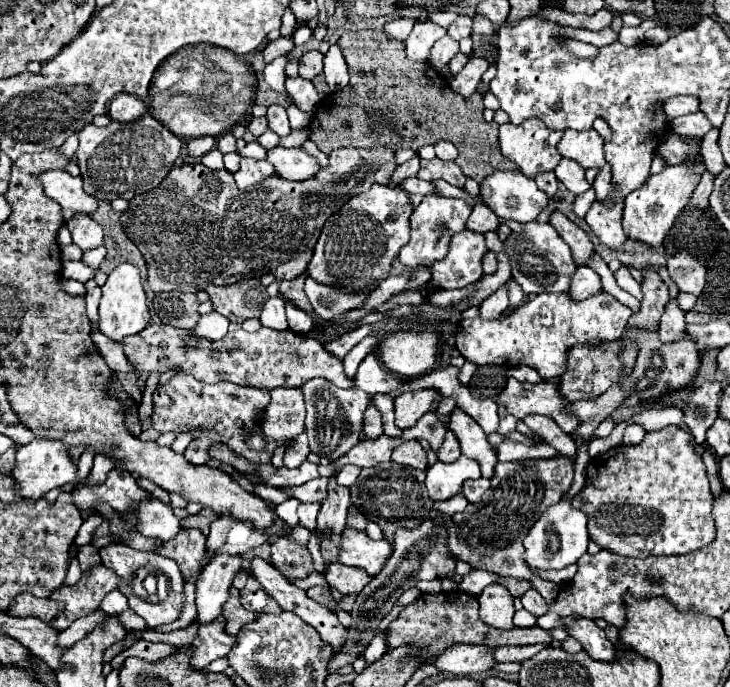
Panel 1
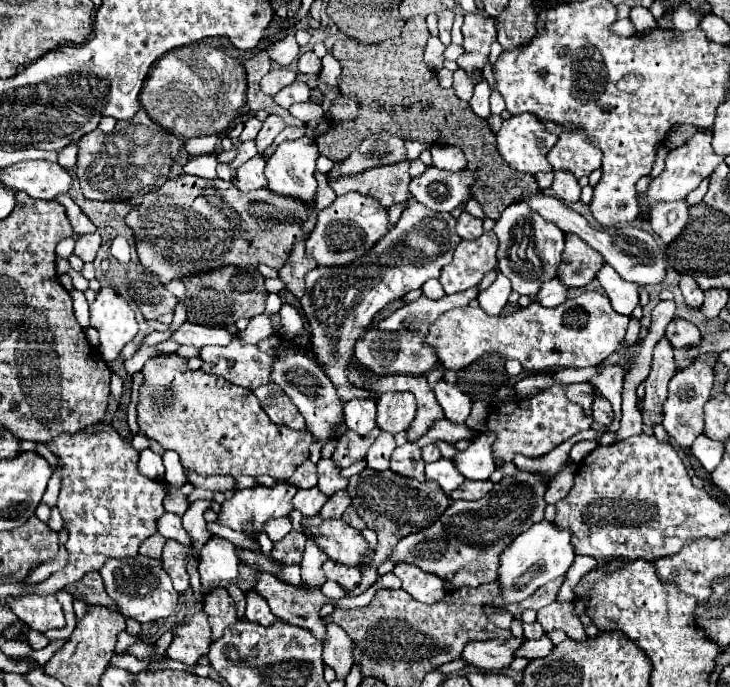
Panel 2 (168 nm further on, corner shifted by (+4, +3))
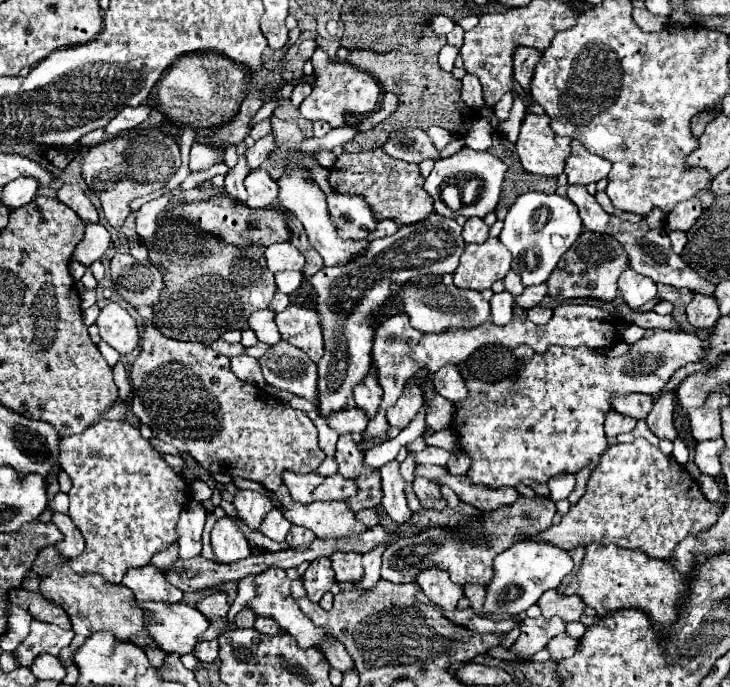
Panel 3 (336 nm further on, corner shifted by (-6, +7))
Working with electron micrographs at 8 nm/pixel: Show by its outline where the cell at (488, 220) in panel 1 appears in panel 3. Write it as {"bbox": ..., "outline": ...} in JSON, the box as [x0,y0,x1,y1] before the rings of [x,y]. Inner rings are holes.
{"bbox":[462,219,488,243],"outline":[[[468,219],[462,227],[462,237],[466,243],[484,243],[488,239],[488,225],[482,219]]]}

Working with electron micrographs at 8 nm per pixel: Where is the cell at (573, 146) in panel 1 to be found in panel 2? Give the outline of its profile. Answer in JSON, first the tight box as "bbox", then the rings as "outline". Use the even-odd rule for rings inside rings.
{"bbox":[548,129,602,179],"outline":[[[582,129],[562,133],[558,143],[548,153],[548,161],[554,169],[568,169],[578,179],[598,169],[600,159],[602,151],[588,139],[586,131]]]}

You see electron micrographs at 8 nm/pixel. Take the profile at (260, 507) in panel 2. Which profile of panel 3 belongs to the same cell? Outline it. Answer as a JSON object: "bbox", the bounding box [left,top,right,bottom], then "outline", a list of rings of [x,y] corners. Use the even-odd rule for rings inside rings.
{"bbox":[284,471,324,503],"outline":[[[292,471],[284,473],[284,483],[286,483],[286,487],[290,489],[292,499],[296,499],[298,503],[312,503],[312,501],[314,501],[312,491],[314,491],[322,481],[324,481],[324,477],[318,475],[318,473],[304,473],[304,475],[292,473]]]}

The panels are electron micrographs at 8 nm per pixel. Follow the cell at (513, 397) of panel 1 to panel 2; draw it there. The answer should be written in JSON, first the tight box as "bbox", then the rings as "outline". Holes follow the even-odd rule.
{"bbox":[564,383,594,415],"outline":[[[570,383],[564,387],[564,393],[568,401],[576,403],[582,407],[584,415],[592,415],[592,397],[594,397],[594,387],[590,383]]]}

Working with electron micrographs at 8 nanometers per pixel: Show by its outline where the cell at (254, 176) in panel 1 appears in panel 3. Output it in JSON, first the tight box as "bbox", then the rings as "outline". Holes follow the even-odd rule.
{"bbox":[244,169,278,209],"outline":[[[264,169],[250,173],[244,185],[248,191],[246,205],[250,209],[268,209],[278,197],[278,183],[270,179],[270,175]]]}

